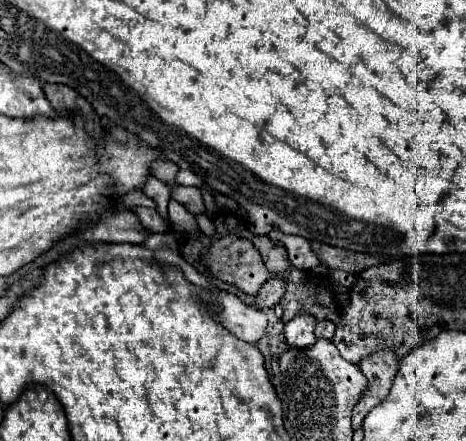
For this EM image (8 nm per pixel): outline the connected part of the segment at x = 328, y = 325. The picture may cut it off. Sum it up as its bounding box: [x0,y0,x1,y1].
[315,322,335,340]

